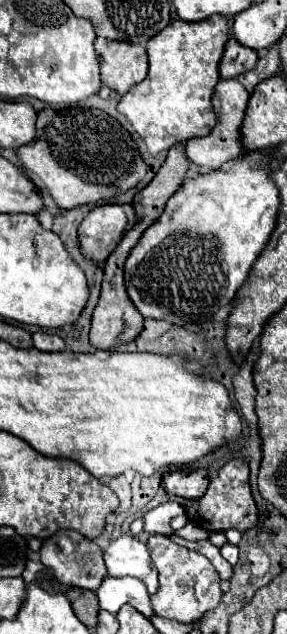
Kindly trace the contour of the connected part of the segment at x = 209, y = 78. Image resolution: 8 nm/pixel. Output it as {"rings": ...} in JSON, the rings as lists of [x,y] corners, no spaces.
{"rings":[[[211,16],[199,24],[173,20],[147,42],[149,74],[119,102],[119,112],[129,118],[155,156],[191,136],[207,136],[215,126],[211,94],[219,82],[219,60],[229,40],[229,18]]]}

